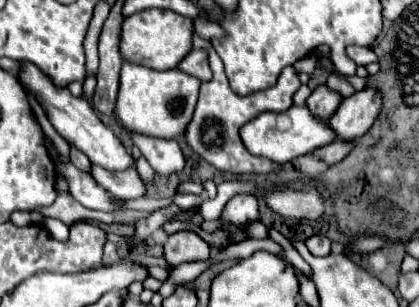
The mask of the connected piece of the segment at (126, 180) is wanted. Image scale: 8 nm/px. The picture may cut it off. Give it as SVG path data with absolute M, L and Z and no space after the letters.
M93 166L91 176L97 180L99 186L103 186L121 200L137 200L147 194L147 188L137 174L137 168L129 168L125 172L109 172L101 166Z

